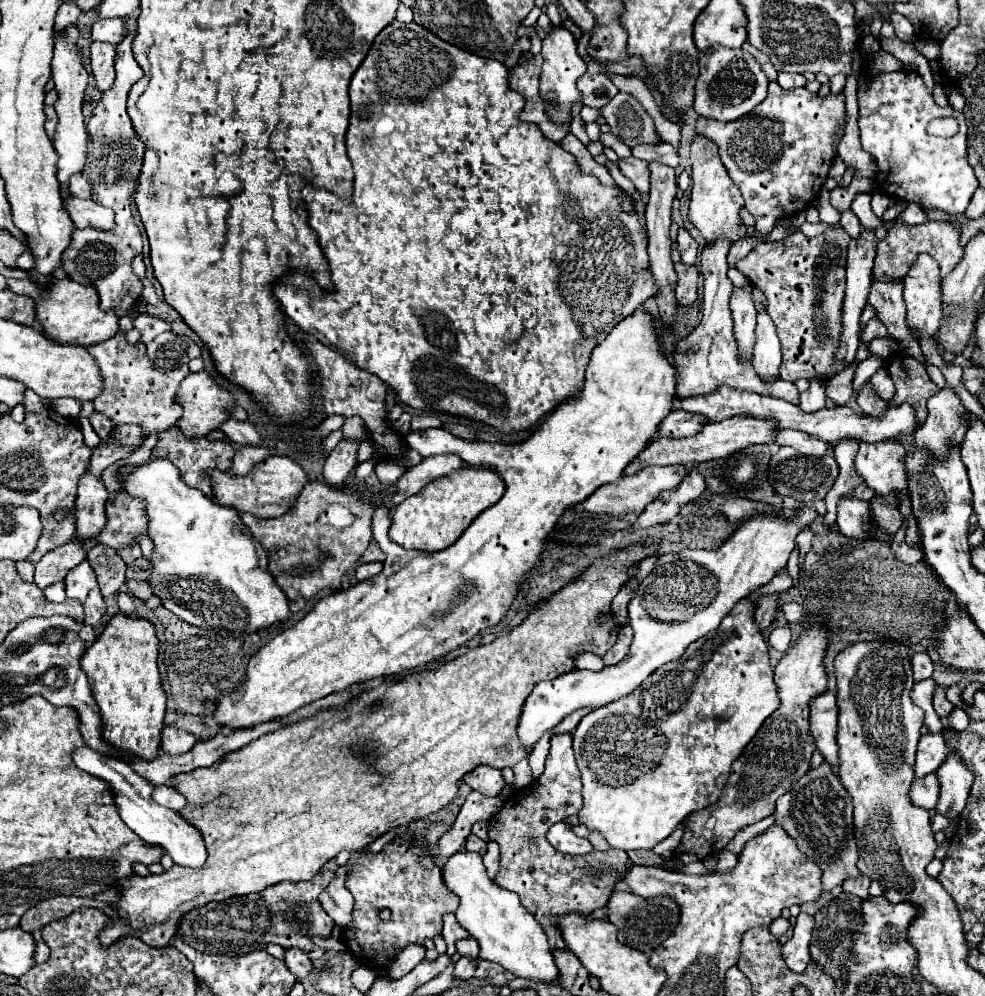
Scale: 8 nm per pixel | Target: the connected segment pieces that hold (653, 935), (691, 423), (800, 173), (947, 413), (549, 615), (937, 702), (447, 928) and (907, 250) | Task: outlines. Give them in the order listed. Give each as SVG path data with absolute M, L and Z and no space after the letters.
M614 891L606 907L608 907L608 921L616 925L618 929L618 941L646 955L650 955L652 949L660 945L660 941L672 935L672 929L676 927L676 921L680 919L680 907L668 897L654 897L652 901L648 901L634 893Z
M672 411L660 425L658 433L666 435L666 437L686 437L686 435L694 435L702 429L702 425L706 425L708 419L704 415L696 415L696 413L688 413L688 411Z
M778 81L768 85L768 95L760 105L736 121L722 123L704 117L696 121L696 135L718 145L728 177L740 189L746 209L756 217L758 237L746 237L730 247L730 267L746 257L748 249L760 243L778 219L798 213L816 201L832 167L832 159L836 157L834 141L844 135L844 125L844 93L830 93L822 97L818 93L810 93L806 87L786 91L778 85Z
M946 387L928 399L928 417L914 433L914 445L944 461L950 449L964 441L966 429L968 411L962 407L958 395Z
M630 545L630 547L624 547L622 551L616 551L612 553L610 557L604 557L604 559L596 559L582 575L578 575L572 583L568 583L564 589L560 589L558 593L554 593L549 597L543 599L538 608L533 609L528 613L528 617L516 625L512 631L508 631L506 635L502 637L496 637L490 645L480 645L472 651L468 651L466 655L462 657L456 657L436 669L430 669L430 671L418 671L418 673L408 673L404 677L400 677L398 681L396 679L386 679L380 687L374 687L374 689L368 689L364 693L360 693L358 697L354 697L352 701L348 701L344 707L340 709L322 709L318 711L314 717L306 717L302 721L296 721L296 723L290 723L290 725L284 725L252 743L248 743L246 747L242 749L236 749L232 753L226 753L218 763L214 763L212 767L208 769L194 769L190 773L180 773L176 777L172 777L170 781L170 787L174 787L178 793L182 793L186 797L186 807L180 809L178 813L196 827L196 831L202 835L204 843L206 843L206 863L200 867L200 869L190 869L190 867L180 867L180 865L172 865L168 871L160 873L160 875L148 875L148 877L138 877L138 875L132 875L132 877L126 877L126 879L120 879L116 881L116 889L120 891L120 901L116 901L112 907L116 909L118 913L118 919L112 919L104 925L104 929L100 931L100 943L106 947L114 945L118 939L122 939L124 935L134 935L134 937L140 937L146 945L150 947L166 947L172 937L176 935L178 931L178 925L182 921L182 917L186 913L190 913L192 909L198 909L198 907L204 907L208 905L210 901L224 901L224 899L230 899L230 897L240 897L240 895L248 895L248 893L262 893L266 887L270 885L276 885L276 883L282 883L282 881L308 881L312 879L318 871L322 871L324 863L328 863L330 859L334 859L340 851L362 851L364 847L368 847L372 841L376 841L380 835L384 835L386 831L394 829L394 827L400 827L400 825L408 825L410 821L416 821L416 819L422 819L430 813L436 813L438 809L442 809L446 803L450 803L454 799L454 795L458 793L458 783L460 779L476 769L478 765L492 765L496 769L504 769L504 767L514 767L518 761L522 761L524 757L528 757L528 751L522 747L522 743L518 741L518 733L516 733L516 727L518 727L518 721L520 721L520 715L522 715L522 705L526 701L526 697L532 693L534 685L540 683L540 681L550 681L550 679L556 679L564 673L570 673L576 669L574 665L574 659L580 655L580 653L594 653L594 655L600 655L604 657L606 651L616 643L616 637L618 637L618 631L620 631L620 623L618 621L600 621L600 617L608 617L612 613L612 599L618 595L618 591L632 579L630 577L630 569L634 569L642 559L650 557L652 553L656 553L656 545Z
M938 687L938 689L934 691L934 711L936 711L940 717L948 717L948 715L952 713L952 709L954 709L954 705L946 699L944 689Z
M450 913L450 915L444 915L442 937L444 937L448 949L454 951L454 943L456 943L458 939L466 939L466 937L468 937L468 931L466 931L464 927L460 927L460 923L456 921L456 917Z
M896 221L896 225L888 229L888 235L878 243L878 255L872 271L874 279L886 283L902 281L920 253L928 253L930 257L934 257L940 263L942 275L948 275L964 255L964 249L960 247L960 231L950 223L940 223L940 221L924 221L912 227L902 221Z

